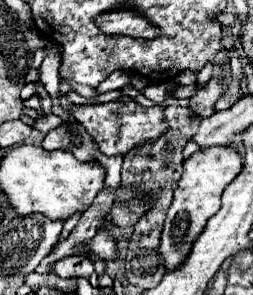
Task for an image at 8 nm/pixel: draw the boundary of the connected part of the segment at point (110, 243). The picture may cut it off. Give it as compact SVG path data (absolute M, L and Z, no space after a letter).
M99 230L93 244L89 244L89 250L99 256L101 260L115 260L117 258L117 248L115 248L115 240L107 230Z

